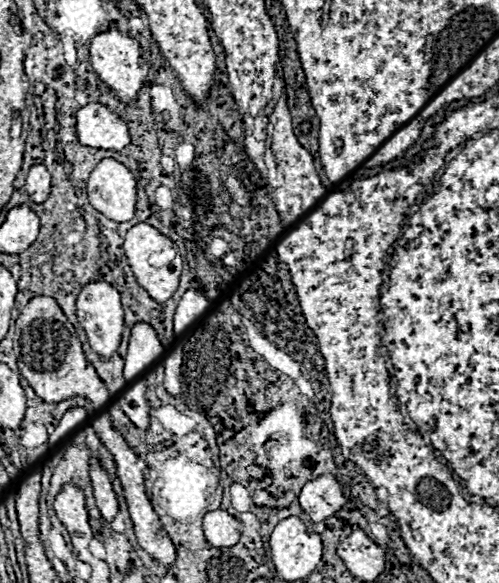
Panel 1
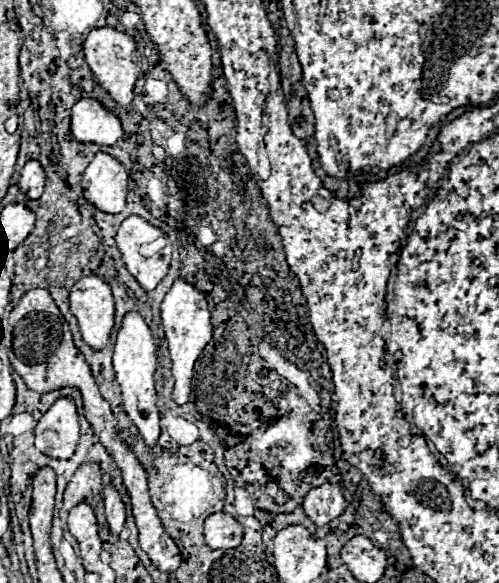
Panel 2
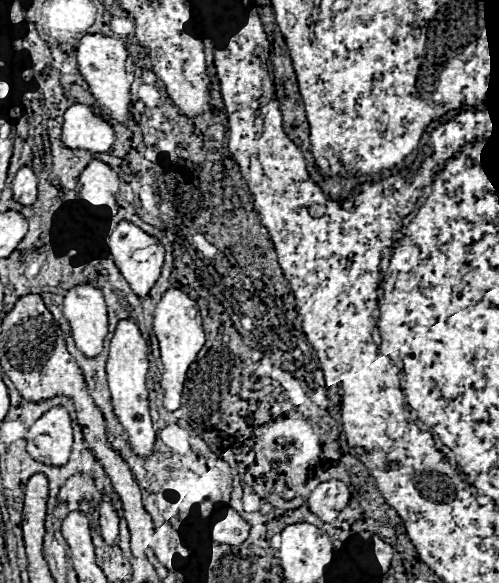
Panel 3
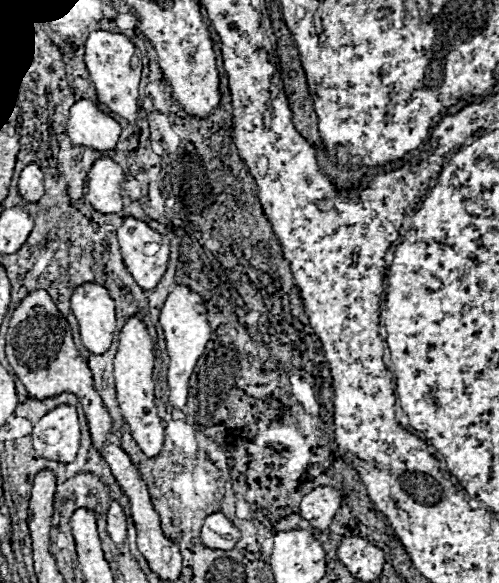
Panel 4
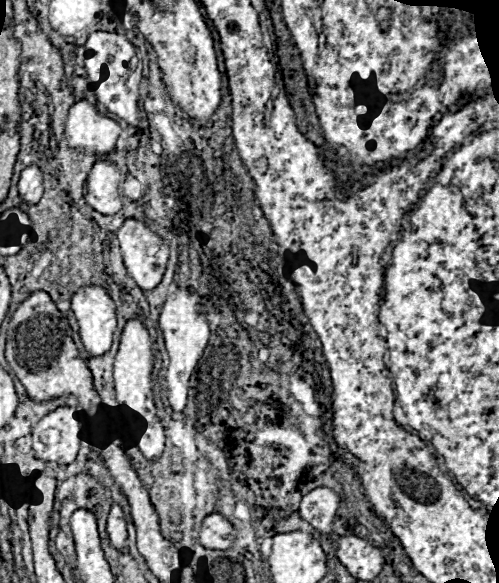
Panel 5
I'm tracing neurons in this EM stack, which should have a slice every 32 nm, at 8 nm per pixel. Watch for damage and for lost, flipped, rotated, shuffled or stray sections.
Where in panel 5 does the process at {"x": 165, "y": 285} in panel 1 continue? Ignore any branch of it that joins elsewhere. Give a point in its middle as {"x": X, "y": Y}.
{"x": 145, "y": 254}

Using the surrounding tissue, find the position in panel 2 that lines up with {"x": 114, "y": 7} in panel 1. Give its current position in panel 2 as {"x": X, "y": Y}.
{"x": 109, "y": 2}

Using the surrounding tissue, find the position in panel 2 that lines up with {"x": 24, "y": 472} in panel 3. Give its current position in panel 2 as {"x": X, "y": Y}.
{"x": 31, "y": 467}

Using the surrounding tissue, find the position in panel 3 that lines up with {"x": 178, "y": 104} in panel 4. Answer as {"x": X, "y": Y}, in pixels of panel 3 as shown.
{"x": 171, "y": 109}

